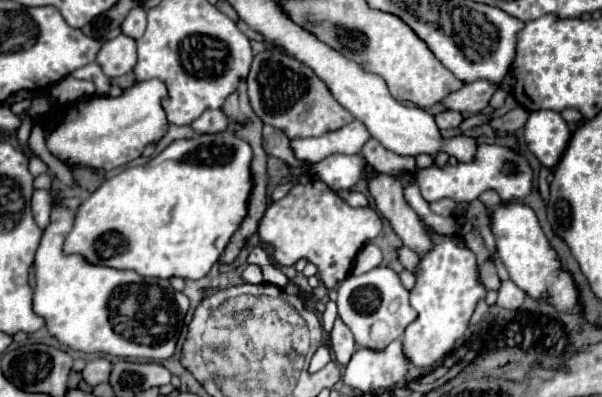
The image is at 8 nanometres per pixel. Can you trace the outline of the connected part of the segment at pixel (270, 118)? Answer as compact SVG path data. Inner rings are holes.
M267 49L267 55L255 55L247 79L247 89L251 107L261 117L261 121L281 129L289 139L321 137L353 121L353 115L335 101L325 83L315 77L309 67L275 49Z

